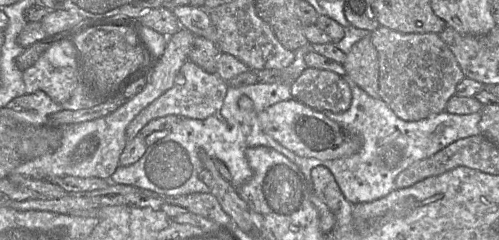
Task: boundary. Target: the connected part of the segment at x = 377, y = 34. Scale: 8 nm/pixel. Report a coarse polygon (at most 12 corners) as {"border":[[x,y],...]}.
{"border":[[370,32],[379,96],[405,121],[465,77],[437,33]]}

